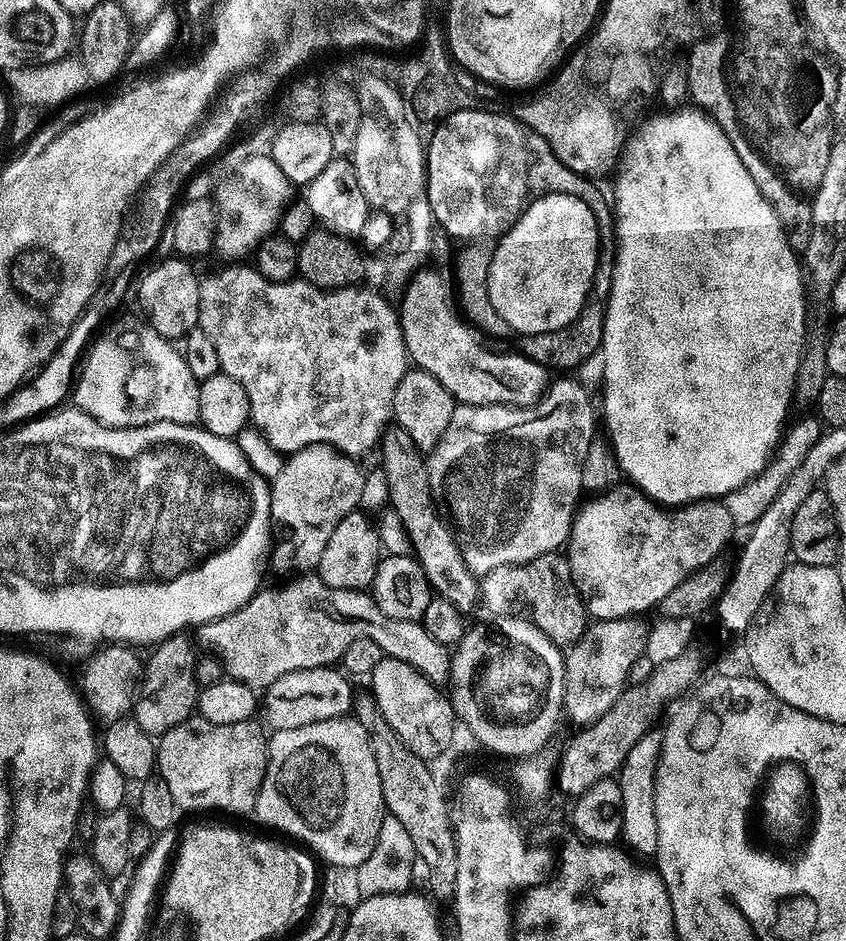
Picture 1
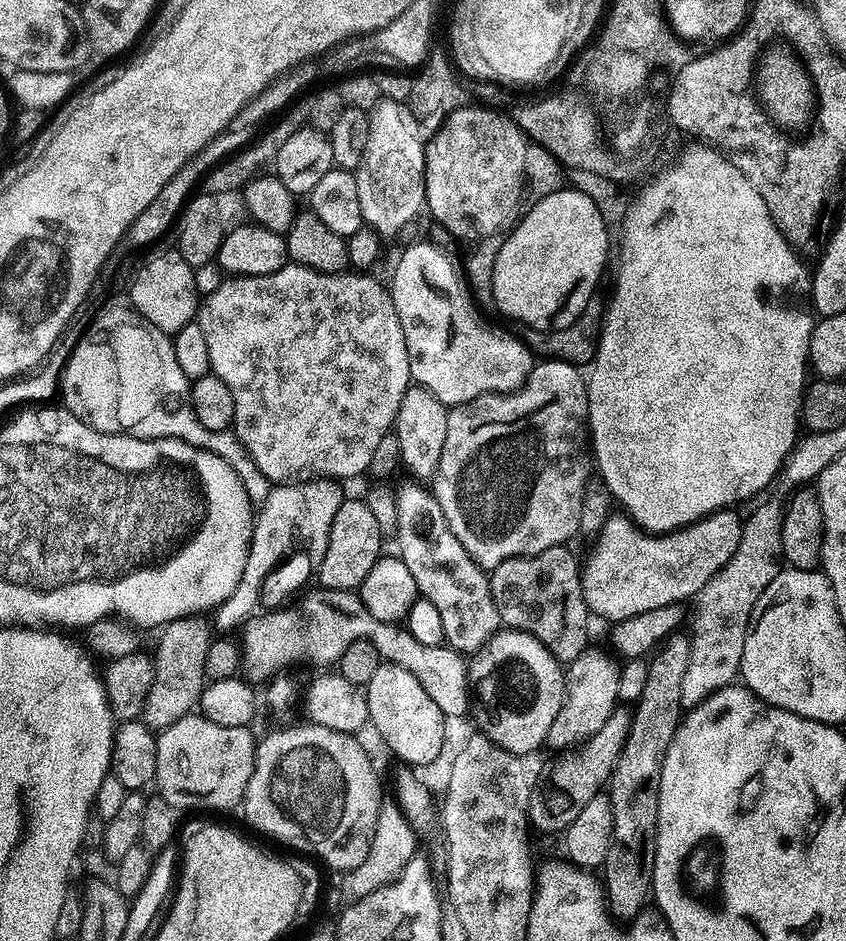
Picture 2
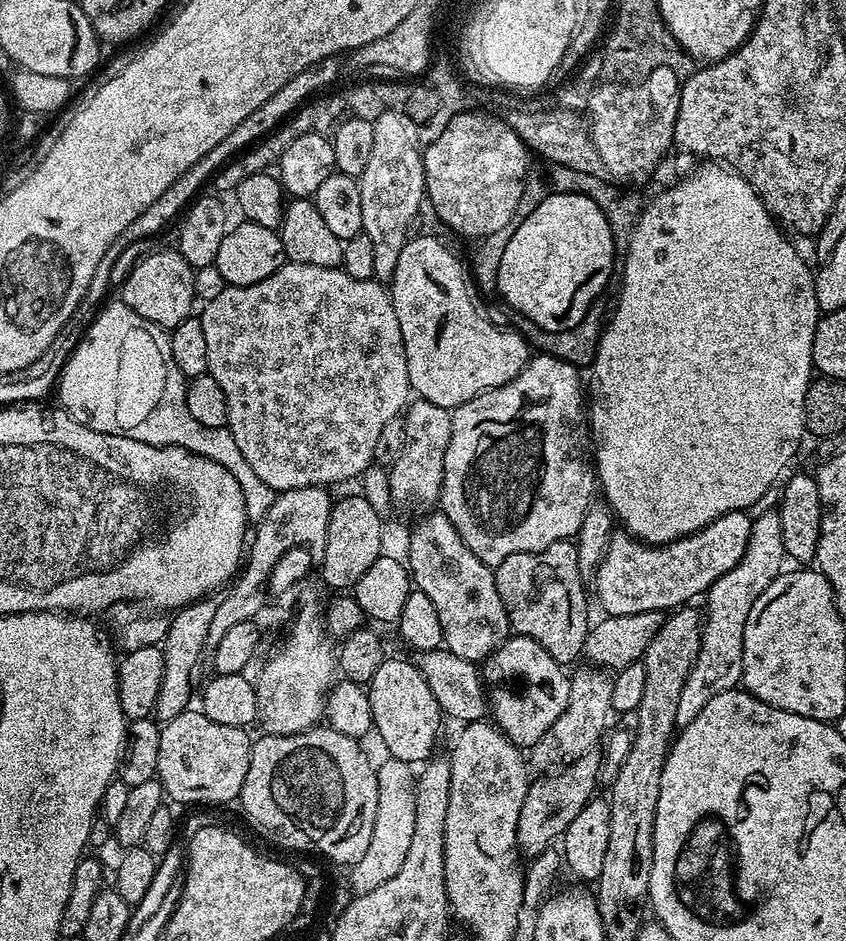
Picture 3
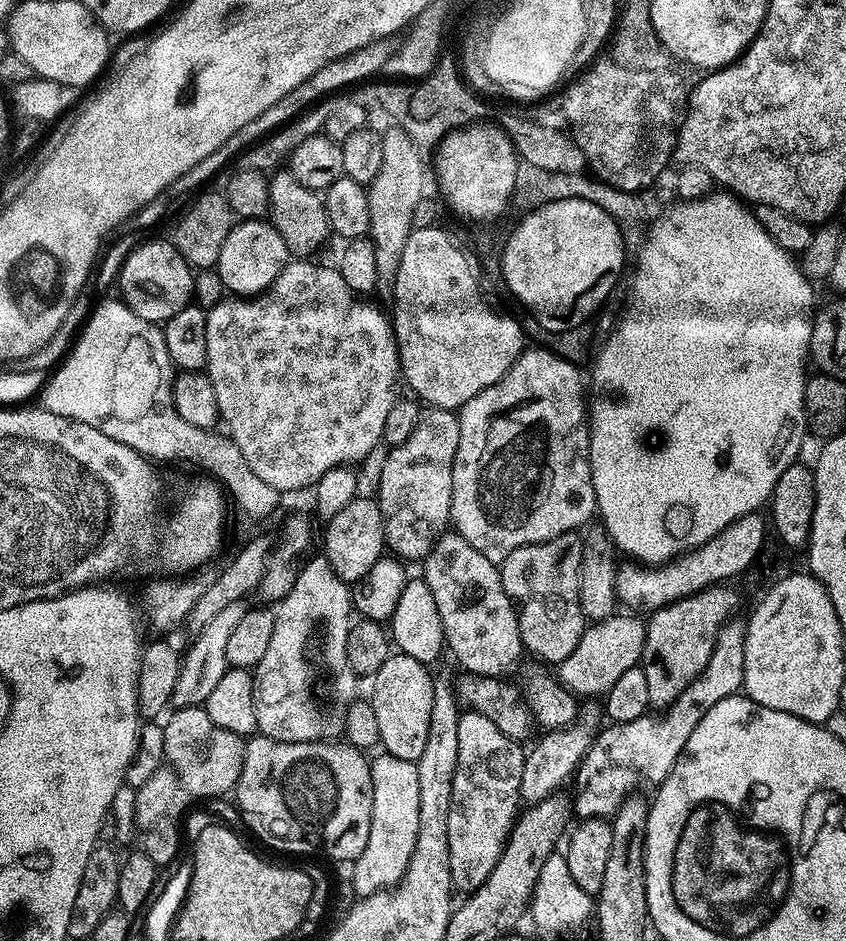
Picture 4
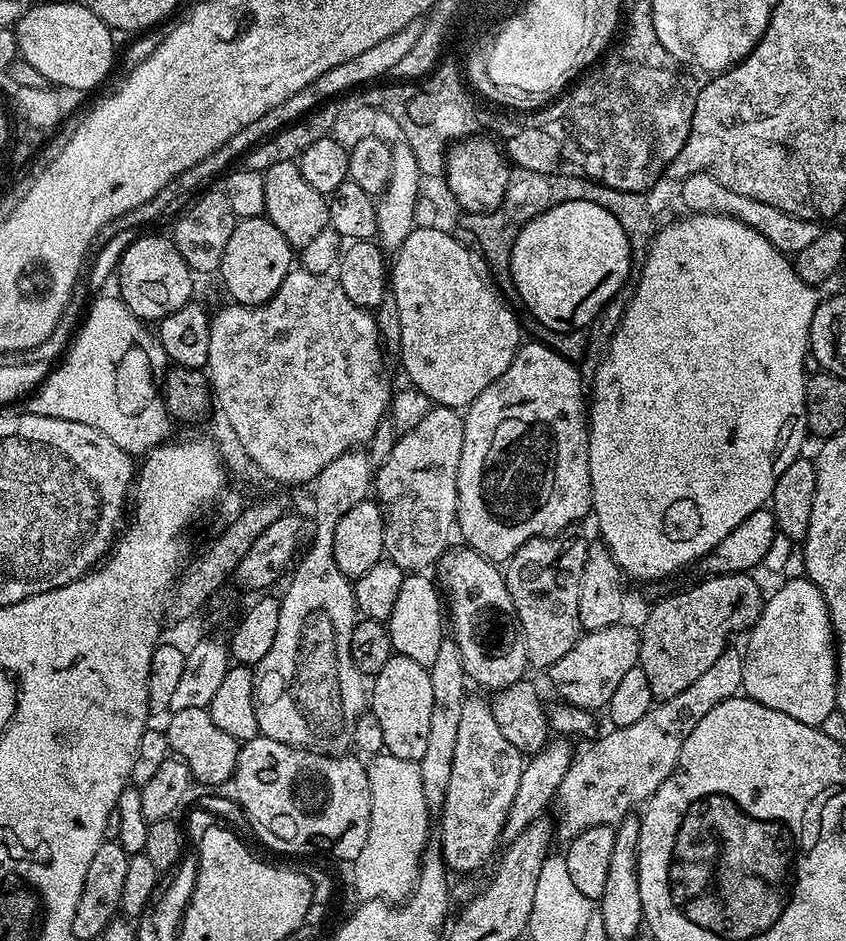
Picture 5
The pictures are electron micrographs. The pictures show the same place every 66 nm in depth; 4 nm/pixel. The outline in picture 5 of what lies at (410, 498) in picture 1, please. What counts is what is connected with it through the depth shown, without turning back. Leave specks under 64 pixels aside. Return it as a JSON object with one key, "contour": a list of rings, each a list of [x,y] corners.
{"contour":[[[452,546],[445,550],[434,572],[446,597],[450,632],[462,654],[464,675],[471,683],[473,680],[487,690],[506,688],[525,679],[527,672],[524,671],[530,668],[514,602],[510,598],[510,590],[506,590],[504,573],[495,563],[473,548],[459,547]]]}

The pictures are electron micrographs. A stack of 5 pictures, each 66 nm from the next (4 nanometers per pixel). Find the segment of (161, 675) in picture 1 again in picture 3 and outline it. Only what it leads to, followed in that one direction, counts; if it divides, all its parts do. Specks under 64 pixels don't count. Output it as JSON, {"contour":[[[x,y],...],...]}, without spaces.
{"contour":[[[212,598],[196,600],[179,609],[170,619],[170,630],[162,645],[164,654],[164,669],[162,670],[162,686],[158,690],[158,702],[154,711],[157,721],[167,722],[178,718],[178,714],[189,711],[188,699],[192,696],[192,679],[196,676],[196,667],[200,659],[205,659],[207,632],[213,621],[217,601]]]}

